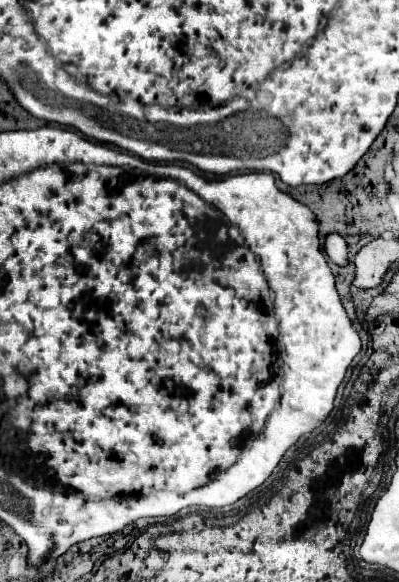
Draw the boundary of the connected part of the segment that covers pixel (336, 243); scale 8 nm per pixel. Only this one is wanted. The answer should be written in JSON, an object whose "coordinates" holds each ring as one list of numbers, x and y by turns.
{"coordinates":[[335,232,327,234,327,238,325,238,325,252,327,252,327,256,329,256,335,264,339,264,339,266,347,264,349,254,347,254,347,244,345,244,343,236,339,236,339,234,335,234]]}

